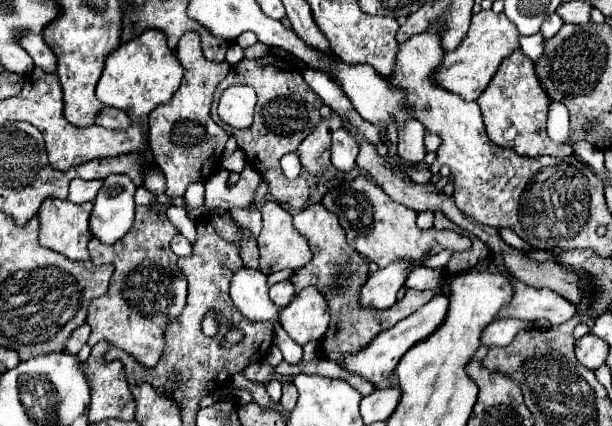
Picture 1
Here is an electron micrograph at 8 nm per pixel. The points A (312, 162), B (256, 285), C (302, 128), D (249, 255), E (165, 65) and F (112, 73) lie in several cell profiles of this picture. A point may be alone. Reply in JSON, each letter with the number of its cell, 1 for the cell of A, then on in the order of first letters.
{"A":1,"B":2,"C":3,"D":4,"E":5,"F":5}

